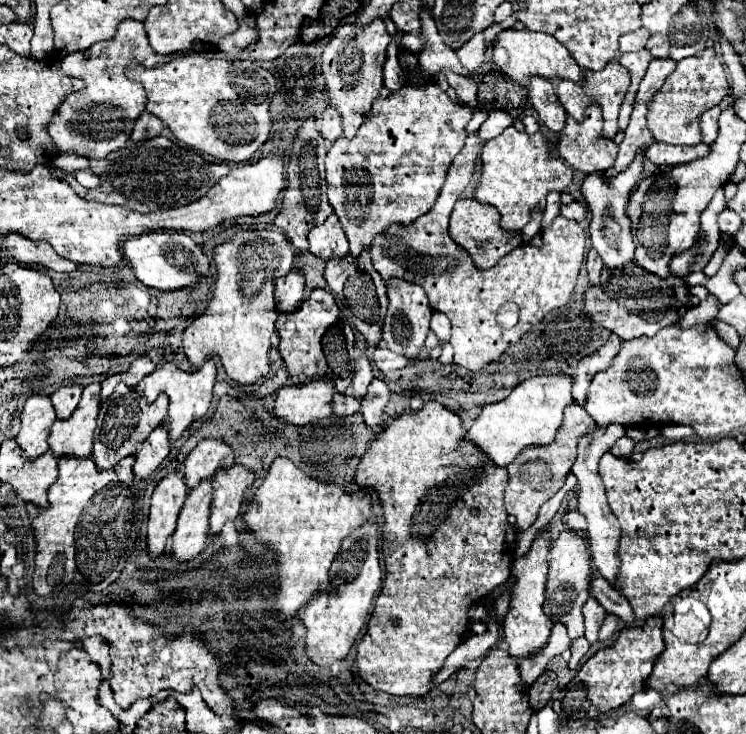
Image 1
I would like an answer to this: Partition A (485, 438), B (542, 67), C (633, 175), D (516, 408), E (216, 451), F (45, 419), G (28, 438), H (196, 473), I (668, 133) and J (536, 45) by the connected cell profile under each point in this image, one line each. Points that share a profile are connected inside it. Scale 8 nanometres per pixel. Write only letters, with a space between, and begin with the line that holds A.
A D
B J
C
E H
F G
I

